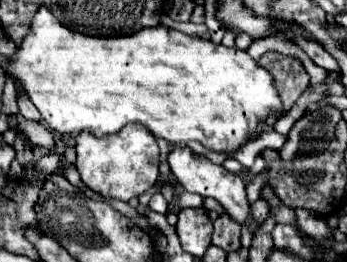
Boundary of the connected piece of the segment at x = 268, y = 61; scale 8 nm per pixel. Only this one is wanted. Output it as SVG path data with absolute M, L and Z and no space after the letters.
M268 51L258 59L258 65L270 71L274 77L274 85L280 93L282 107L288 111L292 105L298 101L298 97L306 91L310 79L308 73L304 71L302 63L294 57L286 57L276 51Z

